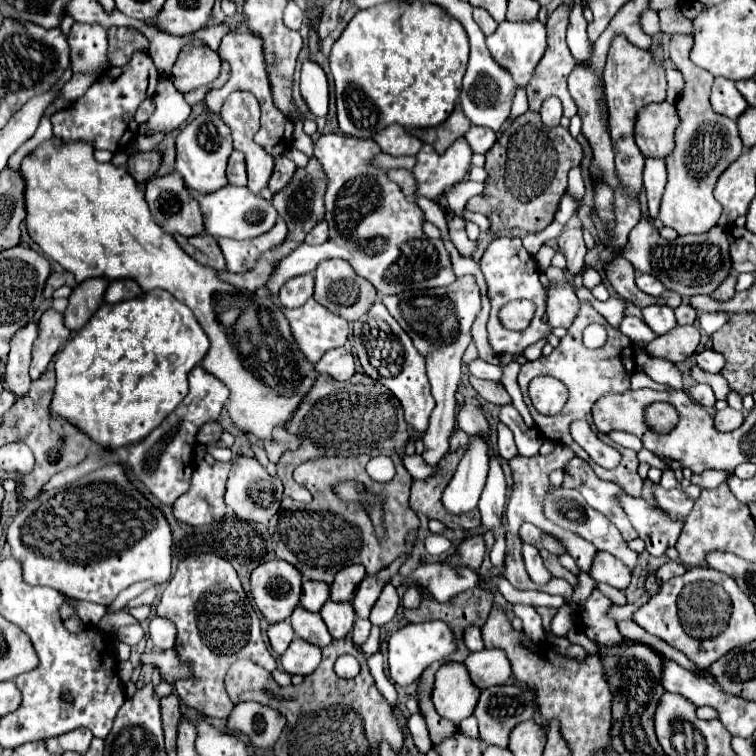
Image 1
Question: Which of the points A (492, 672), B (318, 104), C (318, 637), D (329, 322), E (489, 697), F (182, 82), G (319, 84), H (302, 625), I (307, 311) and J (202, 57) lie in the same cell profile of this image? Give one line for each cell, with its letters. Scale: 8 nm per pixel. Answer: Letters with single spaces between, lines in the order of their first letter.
A
B G
C H
D I
E
F J

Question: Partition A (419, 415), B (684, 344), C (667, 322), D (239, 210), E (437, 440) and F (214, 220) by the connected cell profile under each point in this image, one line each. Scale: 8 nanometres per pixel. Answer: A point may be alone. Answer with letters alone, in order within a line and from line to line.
A
B
C
D F
E

